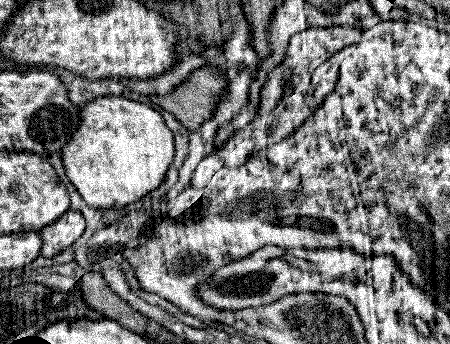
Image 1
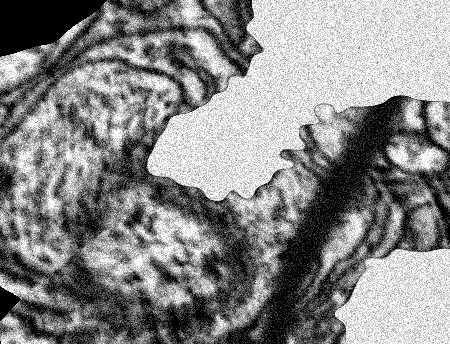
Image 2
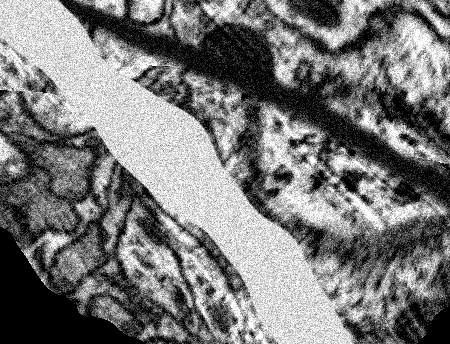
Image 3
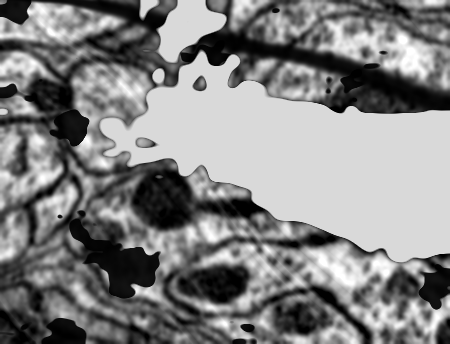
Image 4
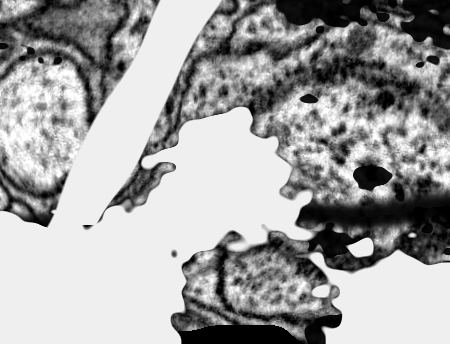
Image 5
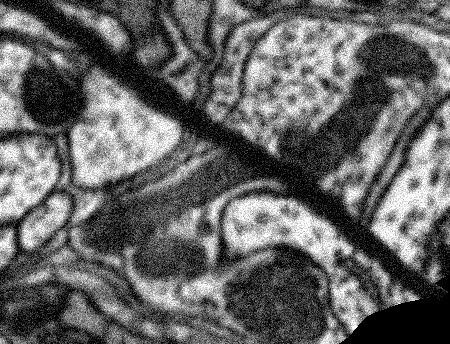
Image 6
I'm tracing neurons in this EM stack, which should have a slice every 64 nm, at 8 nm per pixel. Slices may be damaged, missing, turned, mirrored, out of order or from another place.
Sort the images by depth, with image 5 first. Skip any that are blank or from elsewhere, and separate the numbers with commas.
5, 3, 2, 4, 1, 6

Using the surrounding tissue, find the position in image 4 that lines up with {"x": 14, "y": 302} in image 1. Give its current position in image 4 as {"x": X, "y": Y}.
{"x": 11, "y": 310}

